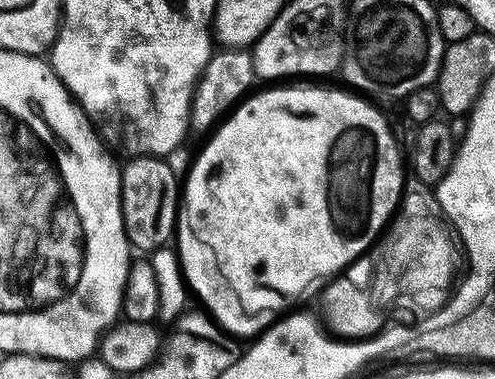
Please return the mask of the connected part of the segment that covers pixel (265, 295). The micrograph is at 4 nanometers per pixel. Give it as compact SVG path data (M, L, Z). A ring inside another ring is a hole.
M270 86L267 92L258 92L255 96L253 94L247 95L245 99L241 101L213 129L210 141L202 148L202 153L194 160L194 165L190 168L190 173L187 174L186 180L184 176L184 187L180 192L180 207L178 209L178 219L176 221L176 251L178 259L182 262L182 275L186 277L186 282L191 293L194 292L200 299L206 303L205 311L209 313L211 317L221 327L225 328L227 332L233 334L235 337L243 338L242 336L250 336L249 338L257 337L259 334L266 331L275 320L279 319L283 314L289 313L293 306L299 299L308 300L316 295L316 297L324 290L327 284L334 279L337 275L341 275L342 272L347 270L375 240L381 237L385 227L390 223L393 215L398 210L398 202L402 199L402 186L404 183L404 171L402 172L402 152L398 149L398 140L394 137L394 132L390 129L390 124L369 104L369 99L363 98L361 95L355 94L353 91L345 90L341 92L338 88L278 88L282 86Z

